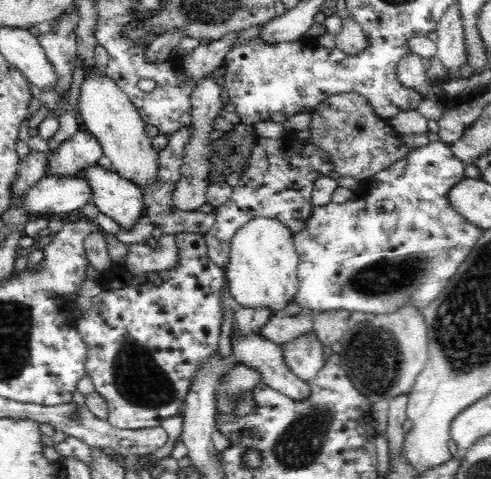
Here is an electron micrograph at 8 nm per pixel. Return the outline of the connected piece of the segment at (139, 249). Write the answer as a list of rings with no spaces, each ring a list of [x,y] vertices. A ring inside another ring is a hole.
[[[163,233],[157,239],[157,247],[150,247],[146,243],[127,245],[124,265],[136,277],[152,272],[165,272],[164,270],[170,270],[180,262],[175,234]]]

